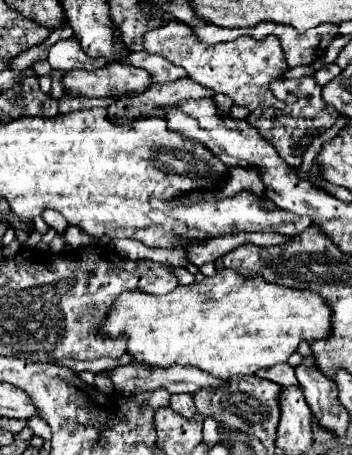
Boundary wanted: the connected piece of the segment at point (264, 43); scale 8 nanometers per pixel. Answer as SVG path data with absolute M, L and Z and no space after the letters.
M170 20L164 22L164 26L144 34L144 50L148 54L160 54L172 64L182 66L194 82L214 90L214 94L224 94L232 98L234 104L246 106L250 112L254 112L256 108L284 108L284 102L274 98L268 88L270 82L282 76L282 72L288 68L276 36L266 36L264 40L242 36L232 42L206 46L196 38L190 26Z

